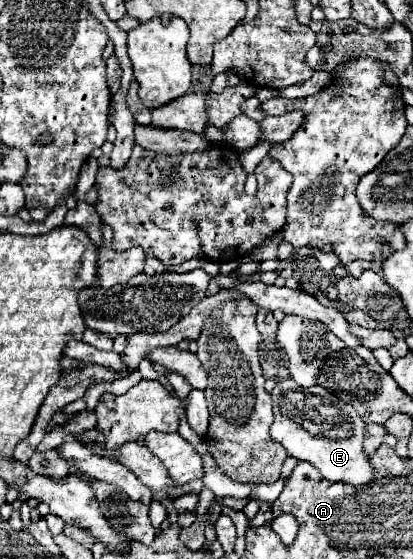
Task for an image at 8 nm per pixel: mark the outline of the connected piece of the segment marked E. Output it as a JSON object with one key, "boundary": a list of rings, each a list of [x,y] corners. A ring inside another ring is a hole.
{"boundary":[[[295,380],[277,382],[273,388],[273,414],[273,440],[281,442],[293,458],[311,462],[325,480],[363,486],[375,478],[375,466],[363,452],[365,434],[361,426],[365,426],[365,422],[359,420],[351,404],[331,396],[331,392],[327,392],[323,386],[315,384],[303,388],[295,384]]]}

